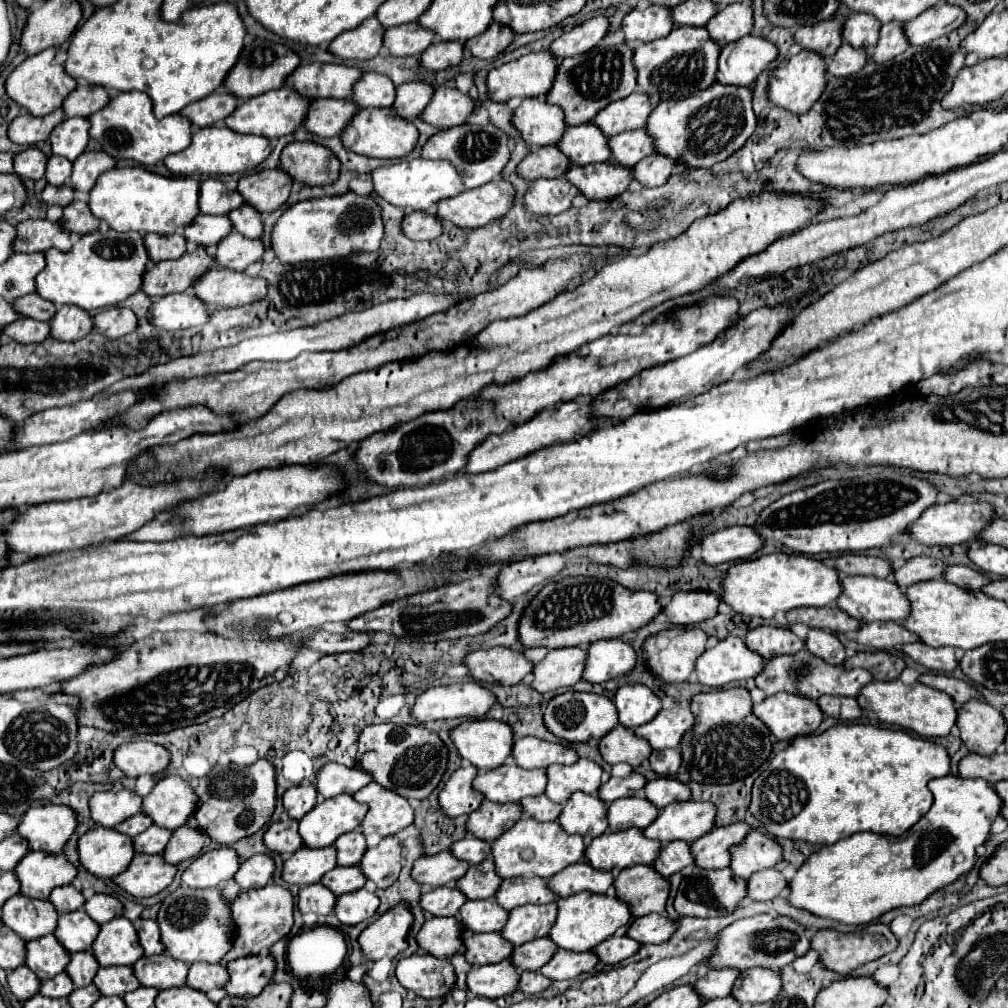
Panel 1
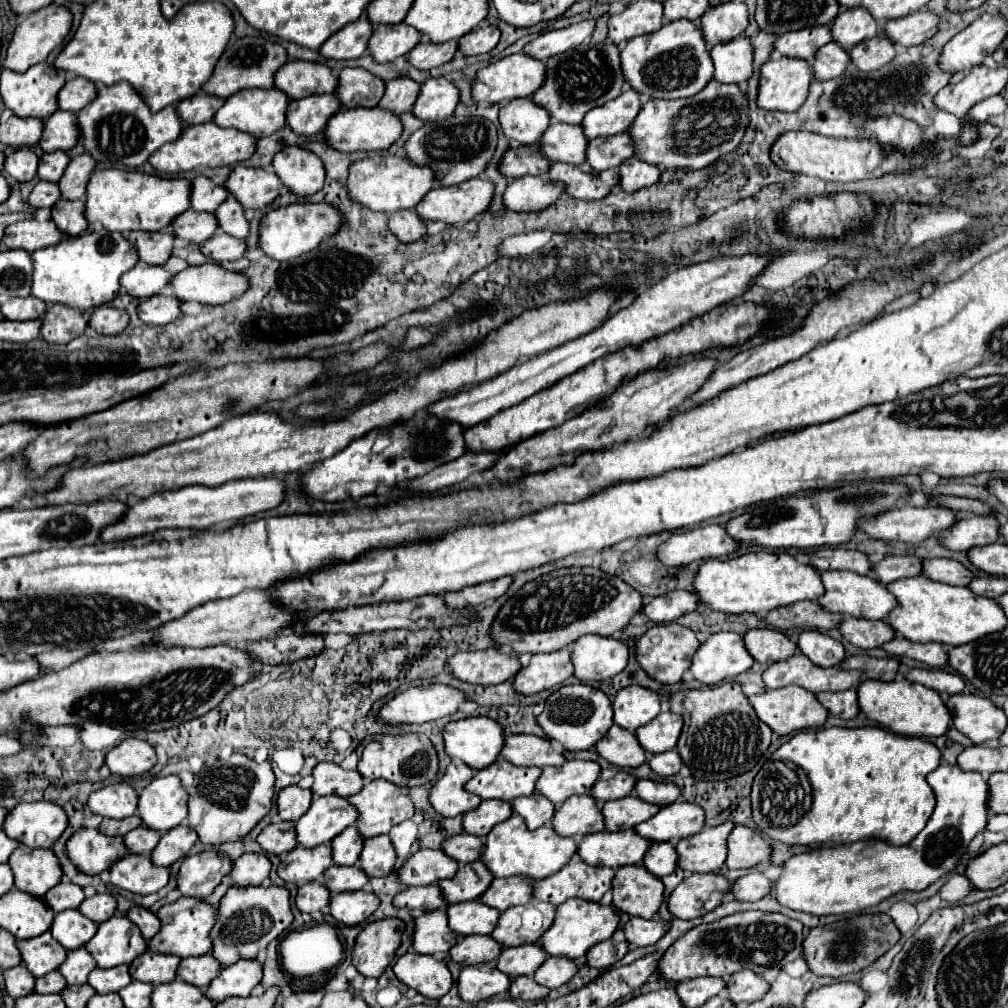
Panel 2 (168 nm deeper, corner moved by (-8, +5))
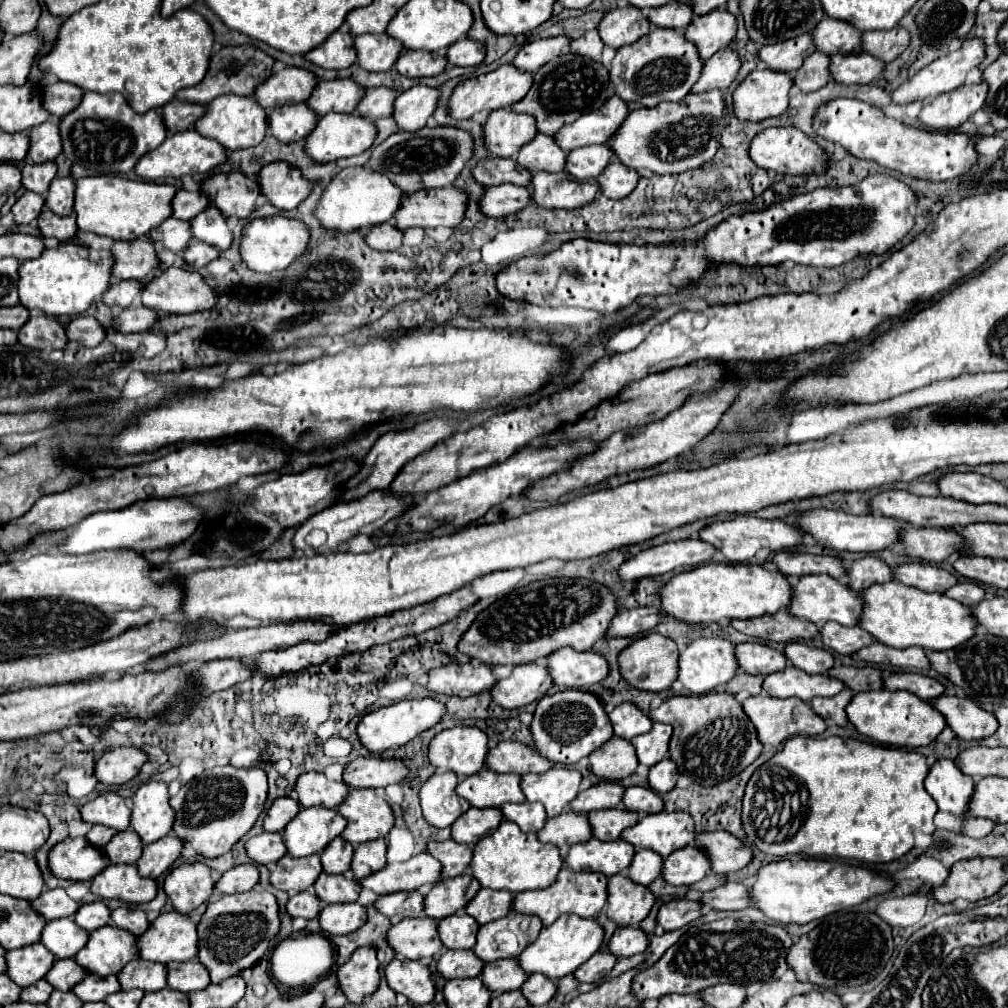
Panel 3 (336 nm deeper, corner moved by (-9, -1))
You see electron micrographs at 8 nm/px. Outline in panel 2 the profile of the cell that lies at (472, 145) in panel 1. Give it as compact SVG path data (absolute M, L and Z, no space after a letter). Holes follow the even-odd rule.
M449 117L443 121L427 121L421 129L417 129L405 143L405 157L419 165L429 167L435 175L435 187L459 185L473 177L479 177L485 165L491 161L493 151L497 147L497 127L485 117Z

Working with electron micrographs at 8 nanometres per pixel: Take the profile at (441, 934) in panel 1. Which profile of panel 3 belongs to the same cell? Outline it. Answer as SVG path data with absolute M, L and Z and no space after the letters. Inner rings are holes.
M426 915L392 925L388 941L404 959L432 959L444 947L438 939L438 923Z

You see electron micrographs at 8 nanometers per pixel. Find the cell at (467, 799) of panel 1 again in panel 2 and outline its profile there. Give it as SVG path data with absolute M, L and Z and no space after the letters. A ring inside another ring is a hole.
M451 761L447 765L445 775L439 777L429 791L429 803L439 815L457 817L475 809L481 803L477 795L467 793L463 787L469 777L473 777L473 771L465 763Z

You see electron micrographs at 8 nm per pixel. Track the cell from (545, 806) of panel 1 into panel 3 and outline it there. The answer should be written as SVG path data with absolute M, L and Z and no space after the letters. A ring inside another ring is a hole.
M506 803L500 809L504 813L504 819L518 823L524 833L538 833L546 823L546 811L542 803Z

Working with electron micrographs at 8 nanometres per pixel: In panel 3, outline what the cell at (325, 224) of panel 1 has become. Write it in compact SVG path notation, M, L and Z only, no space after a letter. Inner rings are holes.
M282 215L276 217L264 217L264 219L252 219L242 233L240 243L240 255L244 263L258 273L272 273L286 269L302 251L306 251L306 245L310 243L310 227L298 219L288 219Z

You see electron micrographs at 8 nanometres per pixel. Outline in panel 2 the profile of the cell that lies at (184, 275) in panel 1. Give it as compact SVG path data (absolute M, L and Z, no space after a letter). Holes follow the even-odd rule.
M141 261L121 277L121 287L125 293L141 301L159 293L159 289L169 283L169 277L173 277L173 273L169 273L165 267L151 267Z

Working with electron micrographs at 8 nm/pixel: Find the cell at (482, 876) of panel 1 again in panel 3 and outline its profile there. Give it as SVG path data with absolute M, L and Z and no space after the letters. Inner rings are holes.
M462 873L454 879L442 879L426 895L424 913L436 921L442 921L448 915L464 911L466 903L474 899L478 891L480 891L480 883L470 873Z

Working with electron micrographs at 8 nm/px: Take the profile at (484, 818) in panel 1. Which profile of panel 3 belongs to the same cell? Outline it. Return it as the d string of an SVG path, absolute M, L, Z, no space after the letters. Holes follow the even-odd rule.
M470 807L466 815L458 817L452 825L452 839L458 843L474 845L478 839L494 833L498 829L498 823L502 823L502 811L500 809L474 809Z

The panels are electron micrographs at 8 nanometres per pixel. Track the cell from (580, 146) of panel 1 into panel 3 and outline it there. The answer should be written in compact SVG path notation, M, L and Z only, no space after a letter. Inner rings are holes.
M538 133L528 145L522 147L516 161L532 173L536 171L558 173L558 171L564 171L566 167L566 155L568 151L562 151L550 135Z

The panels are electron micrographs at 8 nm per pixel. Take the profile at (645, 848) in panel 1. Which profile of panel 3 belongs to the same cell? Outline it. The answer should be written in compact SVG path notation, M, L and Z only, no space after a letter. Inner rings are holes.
M592 837L586 843L576 843L570 847L568 855L566 855L566 865L574 871L598 871L604 873L608 877L624 871L630 867L630 859L634 859L634 847L630 847L630 843L626 843L624 839L616 839L616 841L600 841L596 837Z

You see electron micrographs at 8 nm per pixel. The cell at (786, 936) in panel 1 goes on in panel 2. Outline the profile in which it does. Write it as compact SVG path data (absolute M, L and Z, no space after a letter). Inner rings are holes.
M745 911L733 913L713 923L703 923L681 935L659 959L659 977L669 983L681 983L695 977L729 977L737 971L751 969L765 975L767 971L781 969L783 965L801 957L803 925L781 913Z

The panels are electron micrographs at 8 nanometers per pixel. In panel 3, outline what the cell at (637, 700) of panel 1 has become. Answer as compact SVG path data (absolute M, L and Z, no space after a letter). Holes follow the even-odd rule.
M622 703L614 707L614 711L610 713L610 721L614 727L614 735L622 739L632 739L652 729L652 721L648 719L648 715L642 713L640 707L634 707L634 703Z

